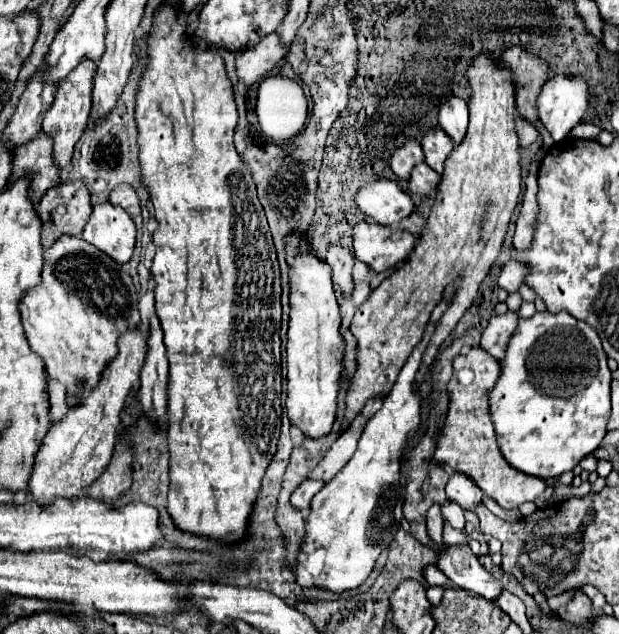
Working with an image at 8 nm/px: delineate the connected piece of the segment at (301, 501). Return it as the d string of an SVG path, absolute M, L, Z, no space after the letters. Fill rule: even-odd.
M307 479L307 481L303 481L297 489L295 489L295 493L291 495L291 503L297 507L297 509L301 509L301 511L309 511L309 501L311 501L311 497L323 487L325 483L319 479Z

